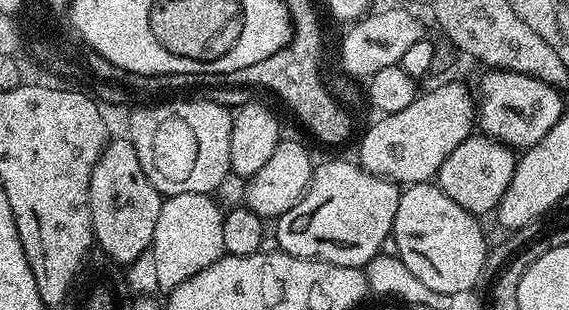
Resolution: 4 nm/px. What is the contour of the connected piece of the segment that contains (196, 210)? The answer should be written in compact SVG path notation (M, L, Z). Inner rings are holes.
M209 193L178 194L167 197L160 207L160 219L156 219L156 231L152 252L156 259L156 279L162 291L175 289L184 279L204 271L224 255L223 210Z

